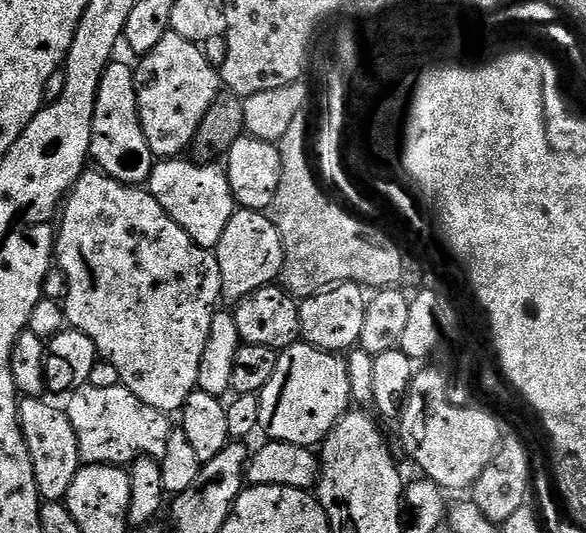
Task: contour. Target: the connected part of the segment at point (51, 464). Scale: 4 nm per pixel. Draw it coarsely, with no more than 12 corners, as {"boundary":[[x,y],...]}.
{"boundary":[[19,400],[41,496],[60,501],[82,460],[67,410]]}

